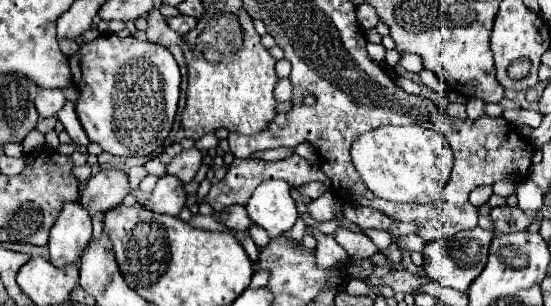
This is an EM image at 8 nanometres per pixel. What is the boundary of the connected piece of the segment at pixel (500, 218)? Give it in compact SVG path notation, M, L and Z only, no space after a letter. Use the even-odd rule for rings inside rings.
M496 207L490 213L494 229L498 233L514 233L514 231L524 231L534 219L530 215L526 215L522 209L518 207Z

